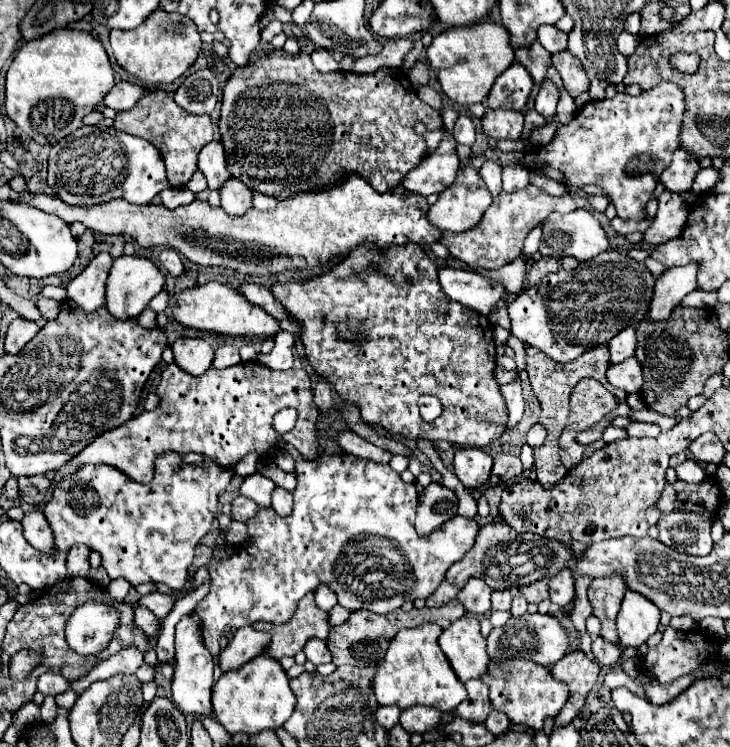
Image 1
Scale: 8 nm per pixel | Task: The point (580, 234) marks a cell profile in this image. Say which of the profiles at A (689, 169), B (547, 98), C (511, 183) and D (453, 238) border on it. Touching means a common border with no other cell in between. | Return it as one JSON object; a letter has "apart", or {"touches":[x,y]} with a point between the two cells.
{"A":"apart","B":"apart","C":"apart","D":{"touches":[559,213]}}

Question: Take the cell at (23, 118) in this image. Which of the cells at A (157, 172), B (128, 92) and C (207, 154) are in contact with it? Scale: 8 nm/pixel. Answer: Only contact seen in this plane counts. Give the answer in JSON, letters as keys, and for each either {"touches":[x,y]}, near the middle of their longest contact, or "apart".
{"A":{"touches":[67,135]},"B":{"touches":[108,91]},"C":"apart"}

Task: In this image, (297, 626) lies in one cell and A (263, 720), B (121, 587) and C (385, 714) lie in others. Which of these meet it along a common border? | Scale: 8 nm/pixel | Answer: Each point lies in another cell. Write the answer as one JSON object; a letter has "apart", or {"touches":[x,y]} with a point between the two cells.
{"A":{"touches":[271,657]},"B":"apart","C":"apart"}

